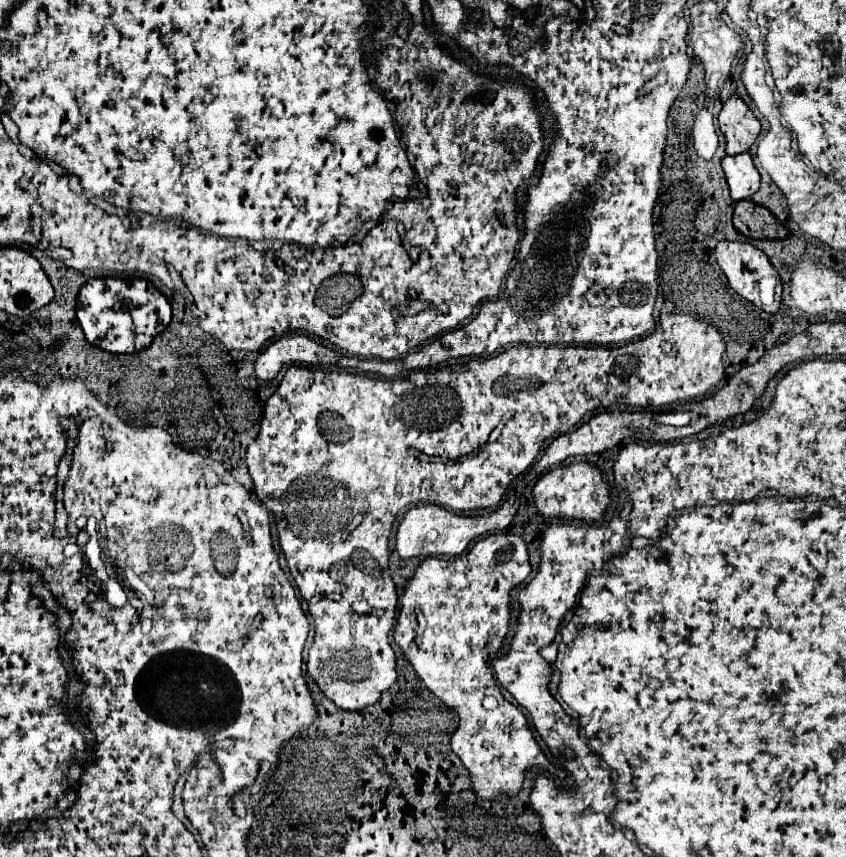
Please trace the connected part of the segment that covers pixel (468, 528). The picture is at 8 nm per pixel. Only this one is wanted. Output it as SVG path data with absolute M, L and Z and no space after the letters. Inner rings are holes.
M516 499L514 504L505 502L497 510L479 514L479 516L459 516L435 504L411 508L397 528L397 552L403 560L415 558L415 556L459 556L463 554L463 550L469 546L471 540L507 529L519 505L519 499Z

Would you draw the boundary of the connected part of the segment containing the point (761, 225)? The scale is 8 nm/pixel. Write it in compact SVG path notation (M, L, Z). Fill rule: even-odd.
M743 200L735 204L733 226L747 238L771 238L771 240L785 240L789 230L763 206Z

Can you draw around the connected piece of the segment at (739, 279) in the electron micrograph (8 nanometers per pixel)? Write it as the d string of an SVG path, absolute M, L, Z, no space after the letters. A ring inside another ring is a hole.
M723 240L723 242L719 242L717 248L715 248L715 256L717 256L717 264L721 266L721 270L725 272L727 280L729 280L729 286L731 286L739 296L743 296L745 300L749 300L749 302L753 302L755 306L763 308L765 312L775 314L775 312L779 310L779 306L781 306L781 278L779 278L777 270L773 268L773 264L769 262L769 258L765 256L763 250L755 248L755 246L749 244L749 242L729 242L729 240ZM767 276L773 276L773 278L777 280L777 284L775 284L775 300L773 300L771 304L763 304L763 302L761 302L761 290L759 290L759 282L761 282L763 278L767 278Z

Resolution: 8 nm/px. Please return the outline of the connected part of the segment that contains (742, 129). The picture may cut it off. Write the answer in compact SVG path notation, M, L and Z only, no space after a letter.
M733 94L719 114L719 128L727 140L727 154L747 152L761 132L761 124L749 106Z

